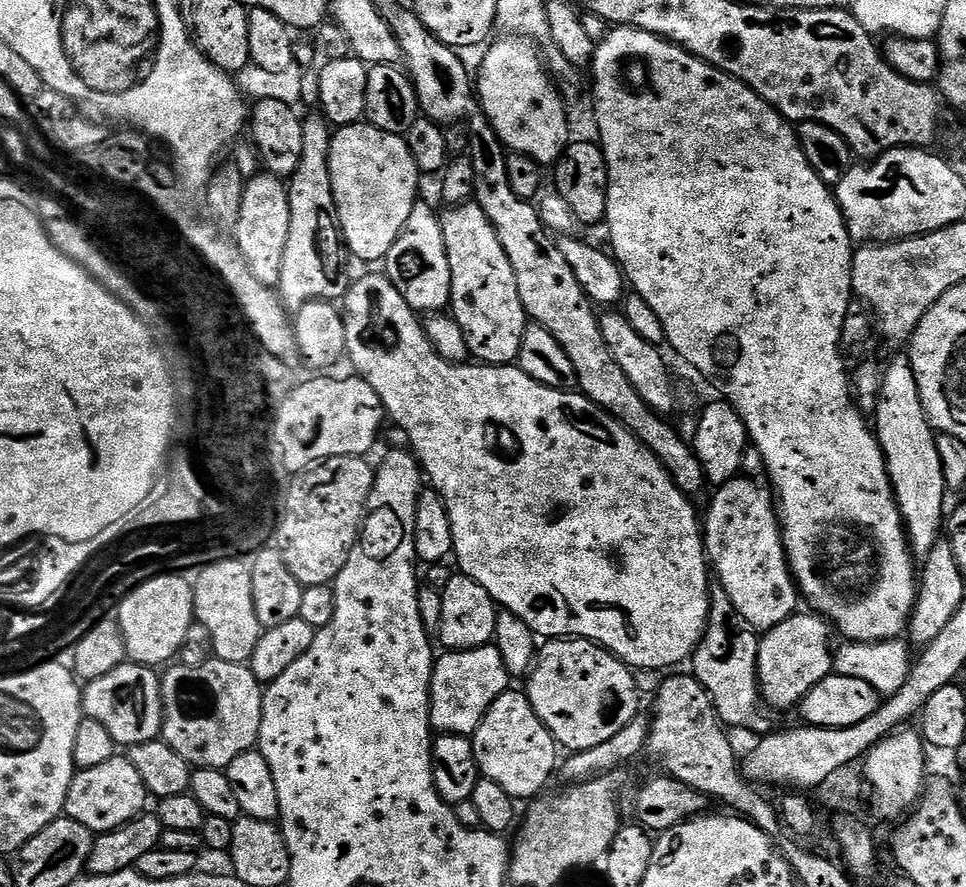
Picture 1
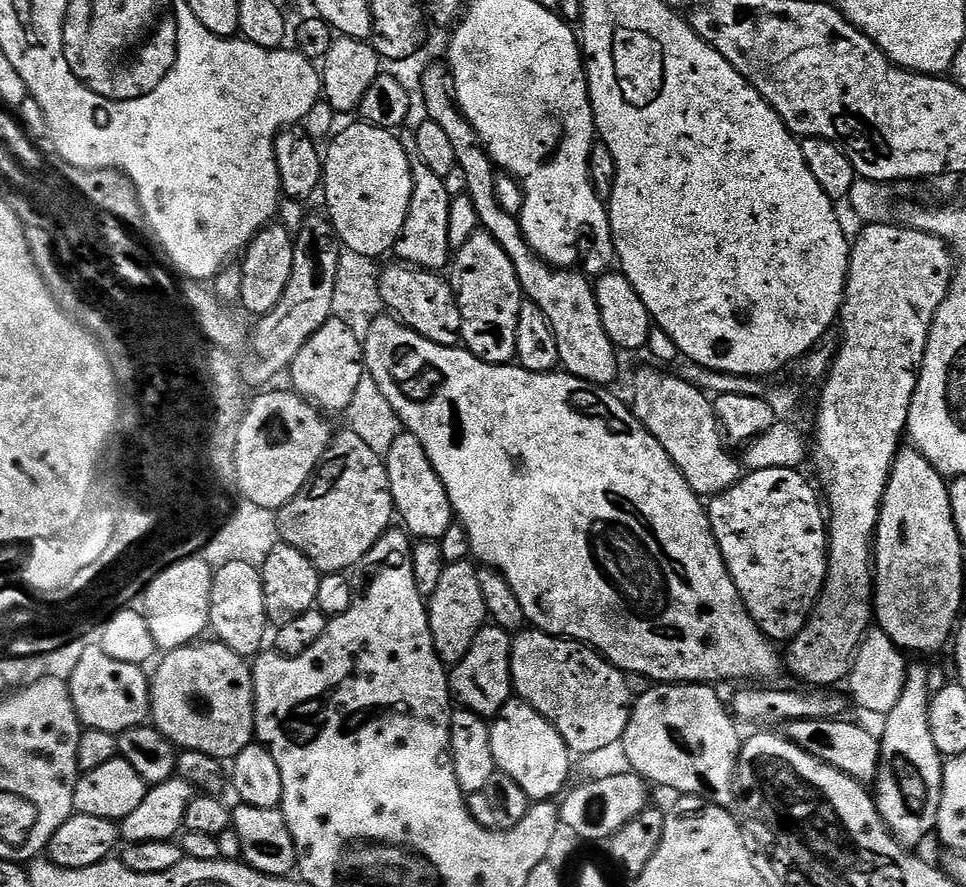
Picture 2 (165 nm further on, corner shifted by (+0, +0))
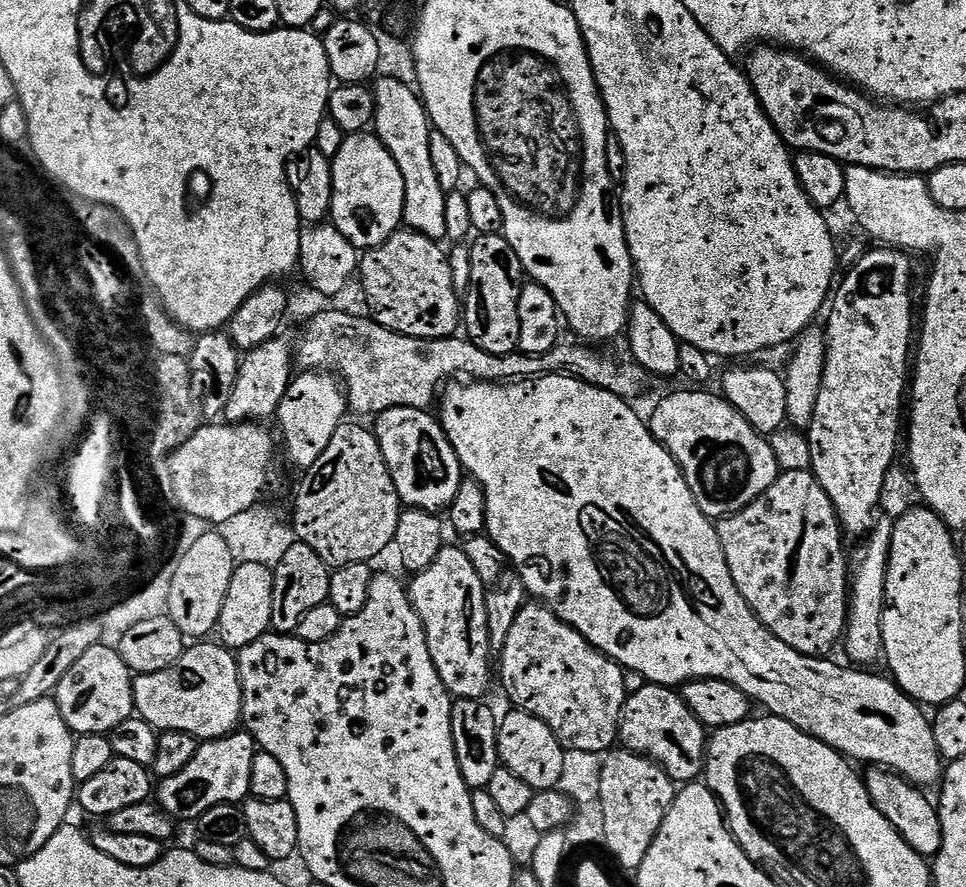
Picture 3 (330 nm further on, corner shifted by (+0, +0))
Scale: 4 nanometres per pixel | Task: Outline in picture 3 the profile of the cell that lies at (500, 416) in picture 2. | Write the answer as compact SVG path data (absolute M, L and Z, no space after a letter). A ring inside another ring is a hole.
M537 376L505 385L452 382L443 389L438 408L439 404L440 425L448 436L450 446L454 446L454 454L458 454L461 469L471 479L477 480L484 491L487 536L496 543L498 550L502 550L505 561L511 567L512 564L516 567L515 575L524 583L525 593L562 618L562 622L578 630L578 634L582 634L582 638L586 638L586 642L593 644L601 654L609 656L623 669L644 674L650 684L683 686L690 680L725 680L738 686L738 690L742 690L749 701L756 703L757 700L764 707L761 709L765 713L790 722L790 726L798 726L798 730L826 742L826 746L847 756L849 761L861 760L864 766L887 768L889 772L896 772L917 786L932 784L935 780L937 783L941 779L942 761L938 746L934 746L931 719L927 715L924 717L925 709L910 699L895 680L887 675L875 676L872 670L861 670L843 663L835 664L832 658L804 656L798 650L786 646L786 642L774 635L756 617L754 610L750 610L746 598L742 598L738 586L734 586L734 574L730 574L730 566L726 566L726 554L722 550L722 542L712 517L700 509L694 494L690 494L690 486L676 465L675 458L653 438L651 427L640 420L638 414L634 414L634 410L622 402L622 398L614 398L614 394L598 386L590 386L569 376Z

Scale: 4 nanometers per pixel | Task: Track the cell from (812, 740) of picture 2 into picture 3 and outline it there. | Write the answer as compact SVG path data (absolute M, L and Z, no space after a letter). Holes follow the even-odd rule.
M872 766L863 773L864 785L870 794L870 802L898 830L898 834L918 855L934 858L940 853L942 846L942 826L937 805L932 804L923 796L921 789L899 776L896 772L889 772L887 768Z

